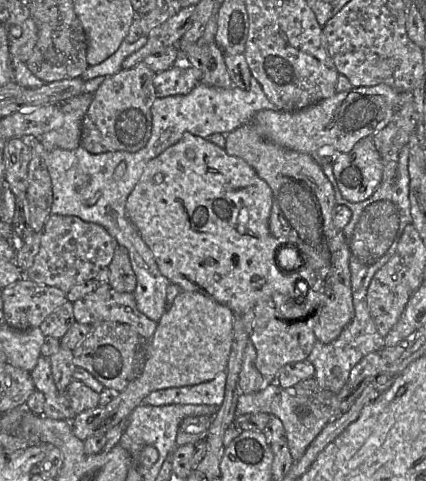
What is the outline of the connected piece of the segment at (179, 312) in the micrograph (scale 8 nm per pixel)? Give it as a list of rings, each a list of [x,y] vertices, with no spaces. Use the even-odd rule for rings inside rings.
[[[181,290],[157,322],[154,335],[145,341],[145,362],[141,374],[108,405],[76,415],[70,422],[74,435],[82,441],[105,435],[126,420],[151,392],[197,385],[226,371],[232,350],[234,318],[235,314],[229,307],[198,292]]]

